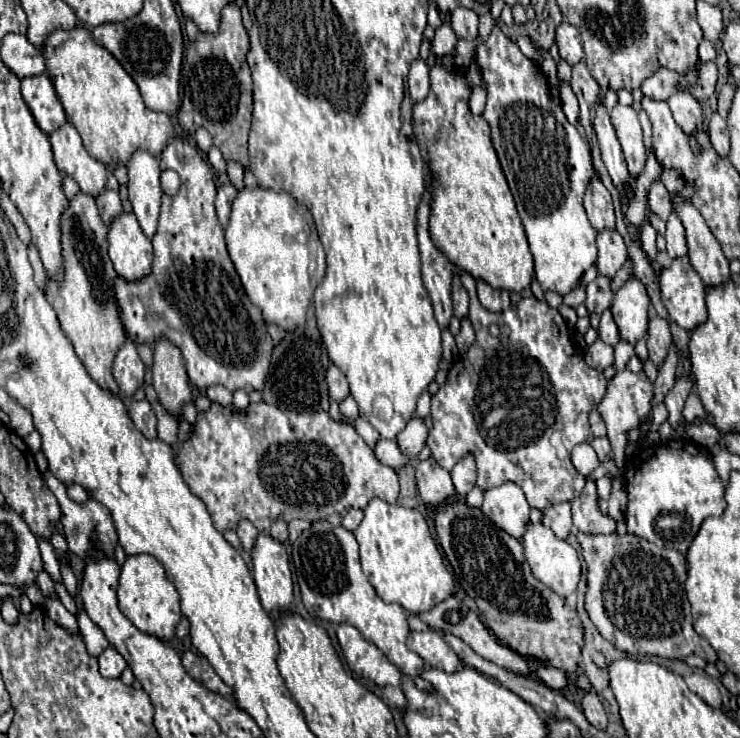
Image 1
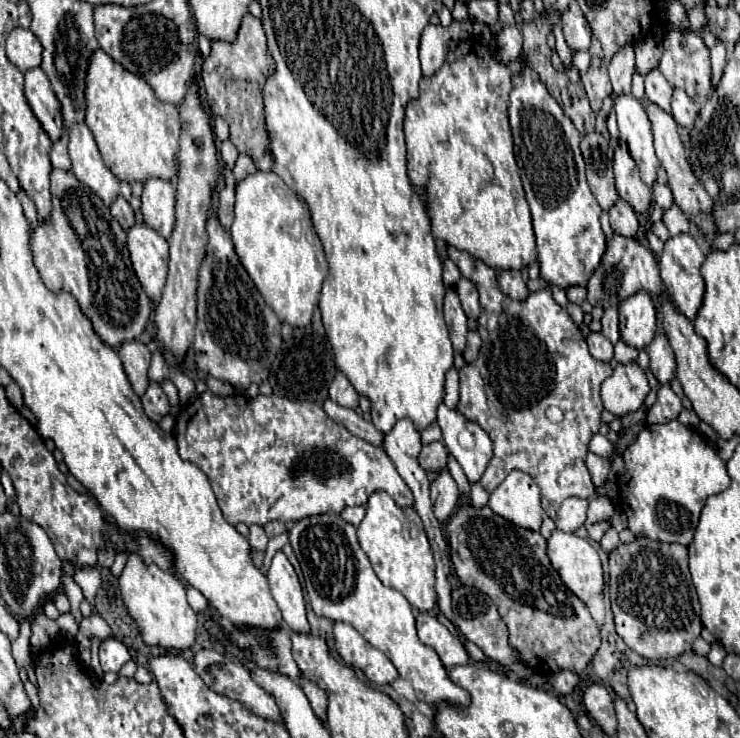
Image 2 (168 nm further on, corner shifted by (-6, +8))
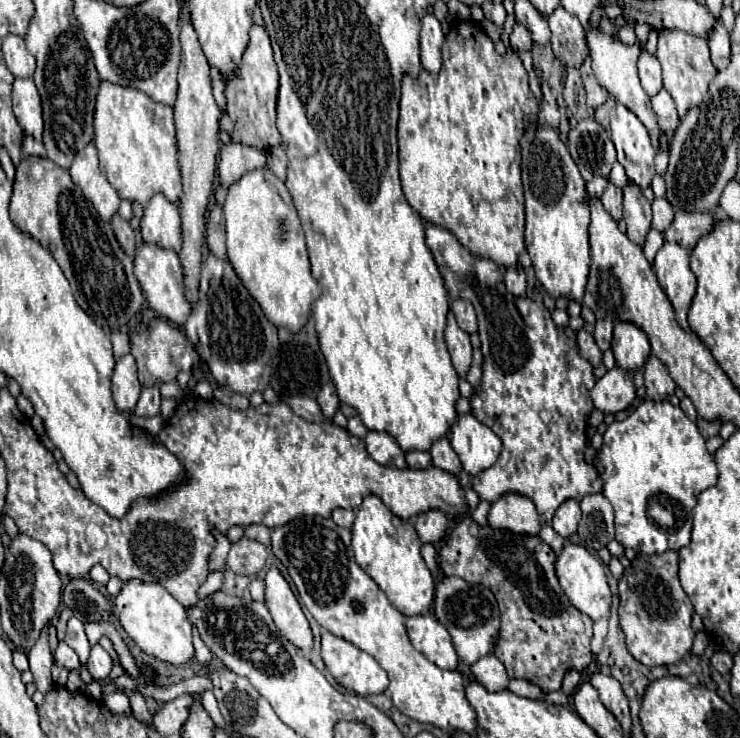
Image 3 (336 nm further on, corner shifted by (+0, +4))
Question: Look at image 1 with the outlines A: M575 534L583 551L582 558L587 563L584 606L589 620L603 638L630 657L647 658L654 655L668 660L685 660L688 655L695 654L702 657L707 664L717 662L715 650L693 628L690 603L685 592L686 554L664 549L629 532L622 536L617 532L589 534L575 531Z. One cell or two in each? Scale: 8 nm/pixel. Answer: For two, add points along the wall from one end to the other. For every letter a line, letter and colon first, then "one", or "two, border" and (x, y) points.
A: one

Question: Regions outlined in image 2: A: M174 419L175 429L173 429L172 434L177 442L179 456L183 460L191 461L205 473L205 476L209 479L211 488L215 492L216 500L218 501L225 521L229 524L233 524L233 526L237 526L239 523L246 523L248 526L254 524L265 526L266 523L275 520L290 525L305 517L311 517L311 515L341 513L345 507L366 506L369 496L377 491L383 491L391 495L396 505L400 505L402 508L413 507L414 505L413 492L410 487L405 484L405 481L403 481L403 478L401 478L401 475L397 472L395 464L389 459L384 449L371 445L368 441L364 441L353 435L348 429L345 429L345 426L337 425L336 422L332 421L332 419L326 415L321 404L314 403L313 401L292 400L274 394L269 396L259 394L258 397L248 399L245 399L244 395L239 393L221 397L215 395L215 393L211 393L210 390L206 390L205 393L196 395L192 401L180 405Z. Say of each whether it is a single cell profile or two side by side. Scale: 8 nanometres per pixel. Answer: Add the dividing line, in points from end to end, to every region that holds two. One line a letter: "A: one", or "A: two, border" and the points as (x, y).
A: one

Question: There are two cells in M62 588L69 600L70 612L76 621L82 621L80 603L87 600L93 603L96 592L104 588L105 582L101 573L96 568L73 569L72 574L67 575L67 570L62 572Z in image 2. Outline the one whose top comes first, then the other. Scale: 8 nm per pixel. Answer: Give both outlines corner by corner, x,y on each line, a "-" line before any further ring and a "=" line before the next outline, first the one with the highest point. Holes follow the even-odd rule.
96,568
73,569
72,575
77,585
84,591
86,600
90,604
93,603
96,592
105,586
100,571
=
67,570
62,572
62,588
61,591
64,592
65,596
69,600
70,604
70,612
73,617
75,617
76,621
82,621
82,615
80,613
80,603
86,600
84,597
84,591
77,585
77,582
74,581
74,576
69,573
67,575

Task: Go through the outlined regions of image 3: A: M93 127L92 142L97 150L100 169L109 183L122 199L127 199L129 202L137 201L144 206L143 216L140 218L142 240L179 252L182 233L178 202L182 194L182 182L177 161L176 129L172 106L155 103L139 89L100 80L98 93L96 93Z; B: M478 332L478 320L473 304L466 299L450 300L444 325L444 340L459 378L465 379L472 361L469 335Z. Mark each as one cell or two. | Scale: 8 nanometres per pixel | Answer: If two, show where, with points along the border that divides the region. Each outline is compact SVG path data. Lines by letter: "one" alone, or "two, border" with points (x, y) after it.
A: two, border (177, 204), (160, 192), (157, 192), (143, 205)
B: two, border (450, 308), (457, 323), (469, 334)

